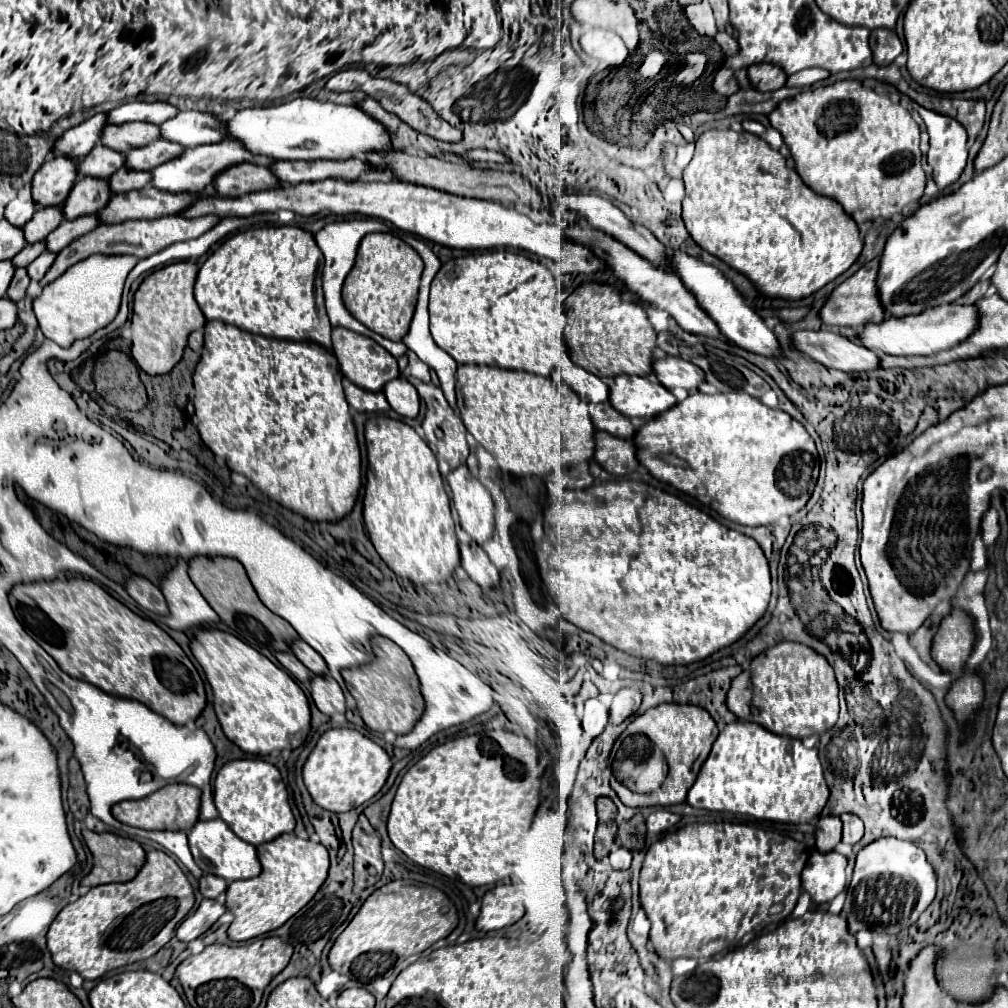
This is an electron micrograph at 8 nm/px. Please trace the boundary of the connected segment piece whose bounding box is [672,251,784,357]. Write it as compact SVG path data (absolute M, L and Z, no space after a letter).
M672 251L672 257L676 257L676 269L680 269L678 277L684 281L684 285L688 285L688 289L692 289L692 293L696 293L700 307L704 307L704 311L712 315L712 319L720 325L720 331L728 339L732 339L738 347L764 355L764 357L782 357L784 355L782 347L778 343L778 337L766 325L764 317L758 315L758 311L746 303L744 295L734 287L734 283L728 281L716 267L704 265L704 263L696 261L694 257L684 257L684 253L676 253L676 251Z

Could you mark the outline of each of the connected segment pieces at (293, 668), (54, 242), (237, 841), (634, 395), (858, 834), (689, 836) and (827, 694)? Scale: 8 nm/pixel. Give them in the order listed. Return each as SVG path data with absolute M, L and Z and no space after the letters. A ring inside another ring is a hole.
M276 653L274 655L278 659L278 663L300 683L308 683L310 673L304 669L304 665L300 665L300 661L296 661L296 657L292 657L292 653Z
M78 217L76 221L62 221L62 225L58 229L54 229L48 237L46 237L46 251L50 253L58 253L62 251L68 243L72 243L76 237L92 231L98 225L98 217Z
M220 819L198 821L188 831L188 843L190 843L190 851L192 851L192 857L194 857L196 865L204 873L218 875L218 877L222 877L226 881L250 879L250 877L256 877L260 873L260 863L258 863L258 857L256 857L256 847L252 847L250 843L242 841L240 837L236 837L232 833L232 829L228 829L228 825L224 825L224 821L220 821Z
M618 375L610 387L610 403L626 417L648 419L676 405L676 397L666 387L646 377Z
M844 813L844 815L840 815L840 819L842 819L842 823L844 823L844 837L842 837L840 849L842 849L842 851L844 851L844 849L850 851L850 847L862 839L862 835L864 835L864 825L862 825L860 817L856 817L856 815L852 815L852 813Z
M707 822L707 823L692 823L678 828L673 832L667 832L665 835L646 853L646 859L644 859L644 865L642 865L642 871L640 871L640 905L650 921L650 943L654 947L654 951L658 953L658 957L666 959L666 961L672 961L672 959L678 959L678 957L694 957L694 959L710 959L714 955L718 955L720 951L728 949L730 945L738 943L740 939L744 939L744 935L748 933L760 933L764 927L772 925L772 923L780 923L784 921L786 917L790 917L800 893L802 893L802 887L800 887L800 871L804 869L808 861L808 849L806 845L790 839L790 837L784 837L780 833L774 833L774 831L766 831L766 829L758 829L758 827L748 827L748 825L740 825L740 823L732 822Z
M784 641L760 653L752 661L750 672L743 671L732 681L726 695L726 705L738 718L764 725L764 729L776 735L804 739L810 735L820 735L836 725L838 683L834 677L834 669L830 667L824 655L816 653L808 645ZM750 673L752 673L752 707L756 711L752 711L749 704Z

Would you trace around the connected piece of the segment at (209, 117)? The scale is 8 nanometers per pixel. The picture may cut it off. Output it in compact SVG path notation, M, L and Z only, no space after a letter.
M182 111L176 117L158 125L160 137L182 147L196 147L220 141L220 121L212 113Z

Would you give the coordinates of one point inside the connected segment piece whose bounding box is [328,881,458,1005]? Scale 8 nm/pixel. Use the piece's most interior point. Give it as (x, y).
(396, 921)

